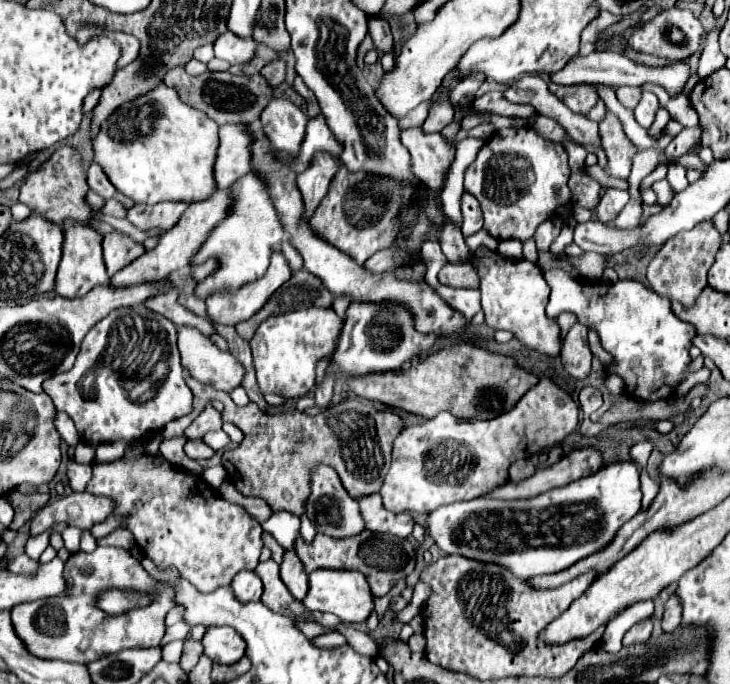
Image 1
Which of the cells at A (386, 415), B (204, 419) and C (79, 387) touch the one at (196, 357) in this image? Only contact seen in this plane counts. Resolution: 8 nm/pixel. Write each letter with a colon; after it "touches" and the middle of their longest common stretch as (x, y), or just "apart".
A: touches (209, 385)
B: apart
C: touches (178, 352)

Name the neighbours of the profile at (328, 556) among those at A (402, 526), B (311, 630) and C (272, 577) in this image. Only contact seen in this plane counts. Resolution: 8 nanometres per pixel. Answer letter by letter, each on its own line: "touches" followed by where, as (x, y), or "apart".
A: touches (385, 533)
B: apart
C: apart

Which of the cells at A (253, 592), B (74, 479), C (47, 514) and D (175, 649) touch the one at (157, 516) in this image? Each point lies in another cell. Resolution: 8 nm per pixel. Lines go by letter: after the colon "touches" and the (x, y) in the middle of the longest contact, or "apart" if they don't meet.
A: touches (240, 572)
B: touches (91, 477)
C: touches (103, 495)
D: apart

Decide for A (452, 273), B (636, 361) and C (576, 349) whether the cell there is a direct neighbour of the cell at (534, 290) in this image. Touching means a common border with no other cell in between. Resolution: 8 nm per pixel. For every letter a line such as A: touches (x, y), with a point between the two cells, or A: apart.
A: touches (475, 272)
B: touches (548, 296)
C: touches (560, 347)

